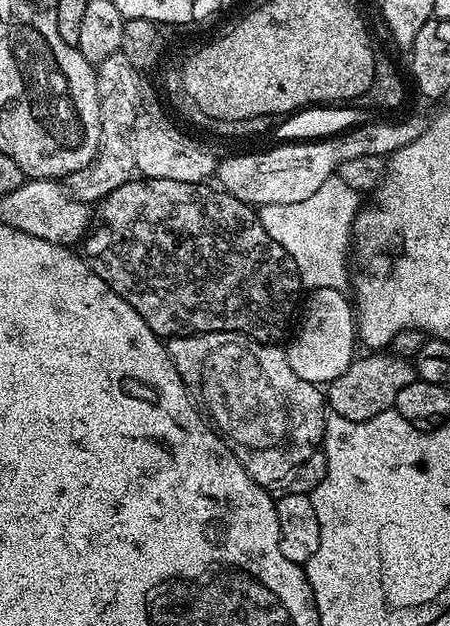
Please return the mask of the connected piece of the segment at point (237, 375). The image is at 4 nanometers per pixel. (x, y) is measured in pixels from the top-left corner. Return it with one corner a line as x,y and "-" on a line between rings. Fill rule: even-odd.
192,333
186,337
170,337
167,348
177,373
183,371
185,365
189,373
203,383
203,393
209,401
206,412
210,420
213,419
216,432
231,446
251,479
273,487
276,481
284,482
312,453
318,452
325,435
327,401
318,386
307,383
307,379
299,379
299,375
291,371
284,348
253,341
241,333

